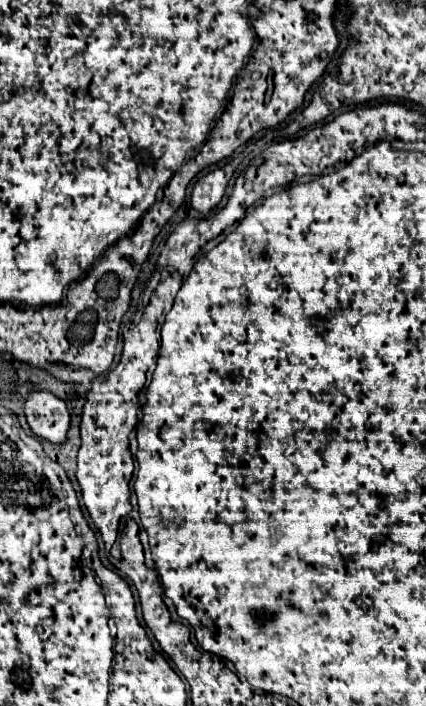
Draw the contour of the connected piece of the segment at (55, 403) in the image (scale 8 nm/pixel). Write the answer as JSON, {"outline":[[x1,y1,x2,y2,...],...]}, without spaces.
{"outline":[[31,392,25,402,27,422,37,438,63,444,71,426,71,416,61,398,49,392]]}

